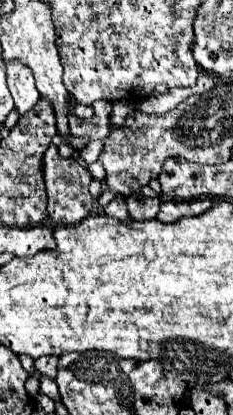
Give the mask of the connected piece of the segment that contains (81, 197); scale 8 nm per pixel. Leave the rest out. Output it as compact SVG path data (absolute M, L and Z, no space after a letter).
M51 144L47 148L43 166L45 166L43 168L45 170L45 186L47 186L47 196L49 196L49 202L47 202L49 220L53 224L61 224L61 226L69 226L69 224L77 224L77 222L85 220L93 206L93 200L89 194L91 174L87 170L87 166L73 158L61 158L55 144Z

